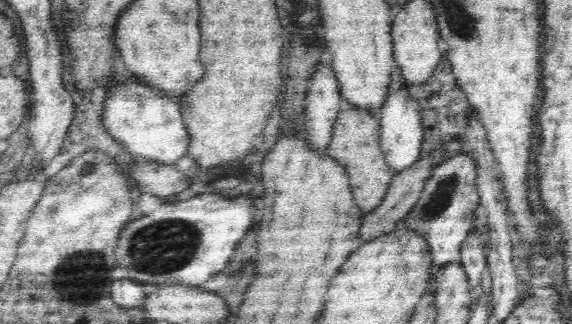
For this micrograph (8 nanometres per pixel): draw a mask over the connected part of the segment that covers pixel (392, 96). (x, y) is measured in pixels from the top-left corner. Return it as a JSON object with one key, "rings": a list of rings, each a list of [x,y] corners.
{"rings":[[[401,79],[402,86],[397,91],[387,90],[384,104],[378,114],[380,124],[380,149],[385,162],[392,172],[399,173],[414,165],[419,159],[424,141],[424,130],[420,118],[420,105],[412,95],[413,88]]]}

